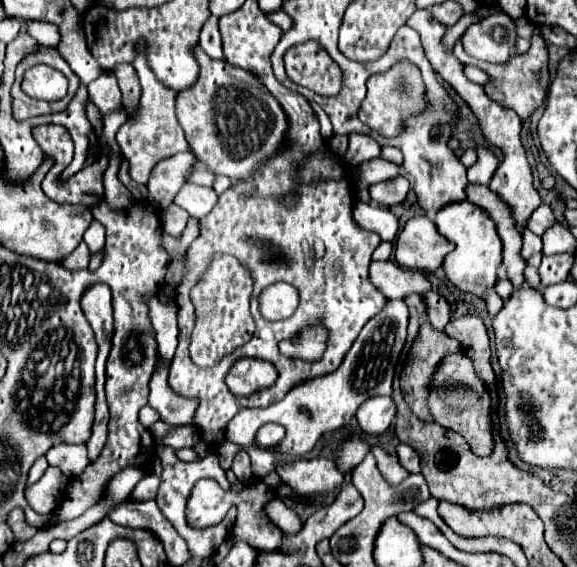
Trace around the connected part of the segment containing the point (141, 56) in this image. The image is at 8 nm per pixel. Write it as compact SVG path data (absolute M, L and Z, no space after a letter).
M139 39L136 44L137 55L133 60L134 68L137 72L140 72L141 90L141 108L139 108L139 114L137 118L129 118L127 124L123 124L115 136L117 144L119 144L119 150L123 154L123 158L129 162L129 174L131 178L137 182L137 184L147 184L149 182L149 176L157 164L157 160L163 160L163 158L169 158L177 152L183 152L183 150L189 150L189 144L183 136L183 128L179 126L177 122L177 116L175 116L175 96L177 92L167 88L165 84L161 84L149 62L147 62L147 42L143 39Z

